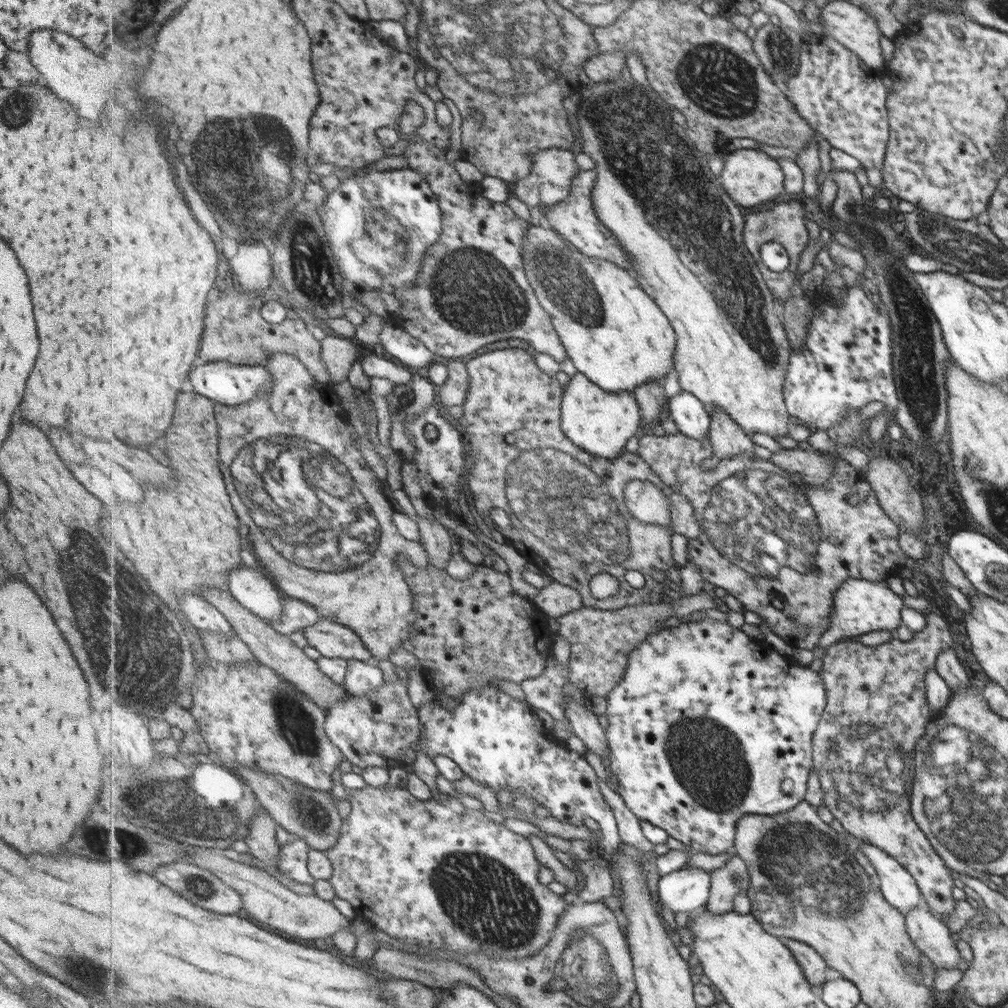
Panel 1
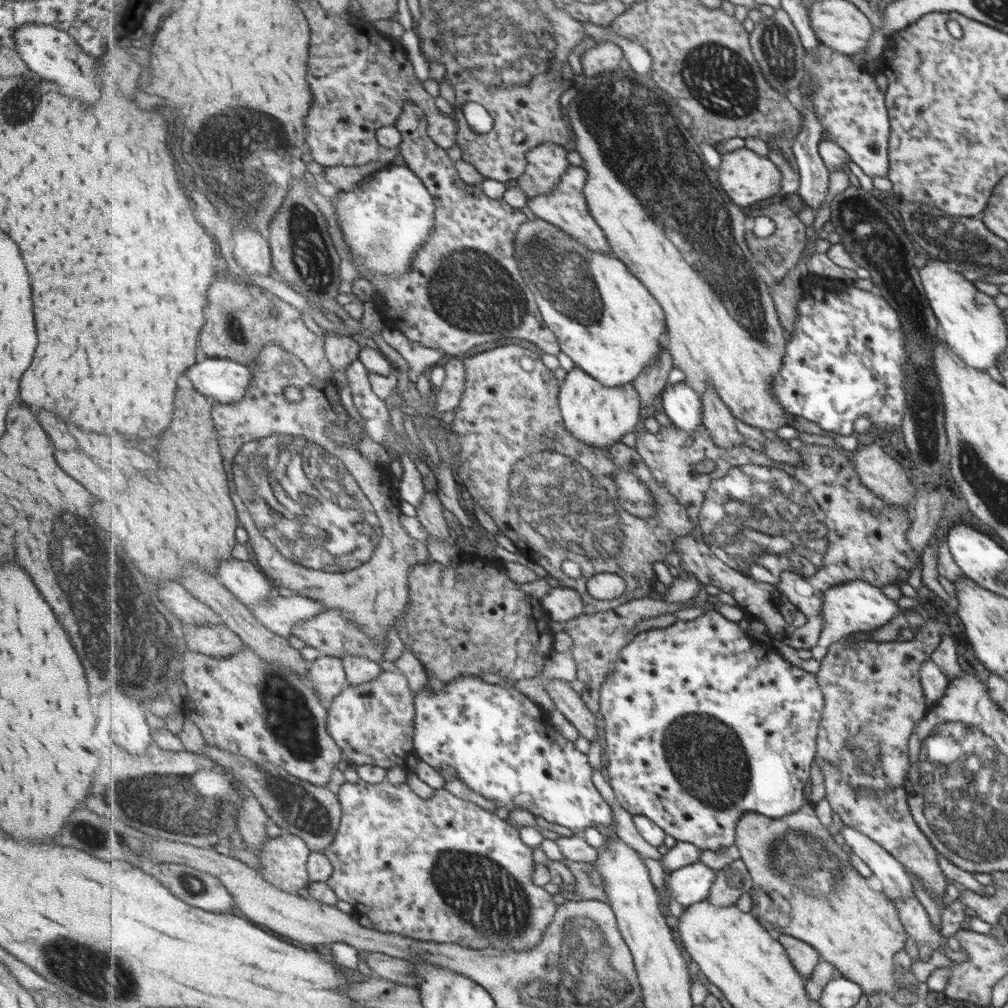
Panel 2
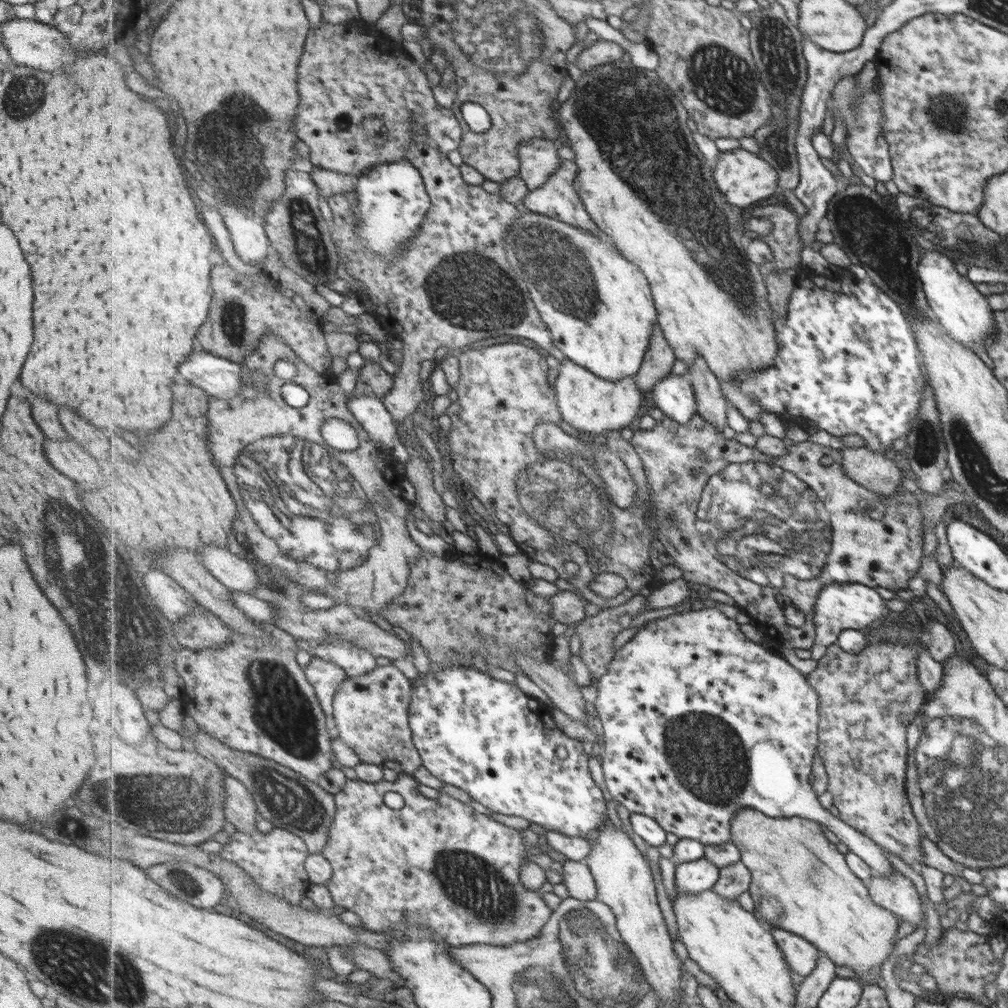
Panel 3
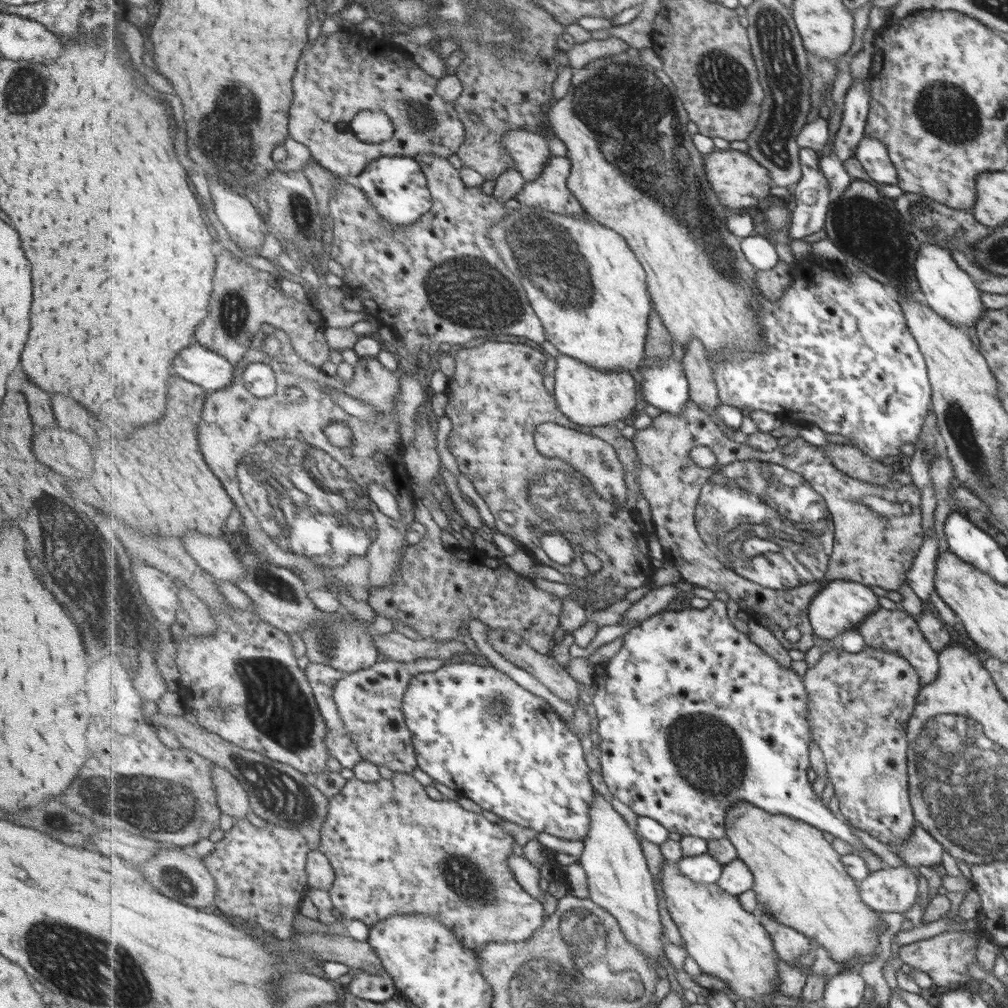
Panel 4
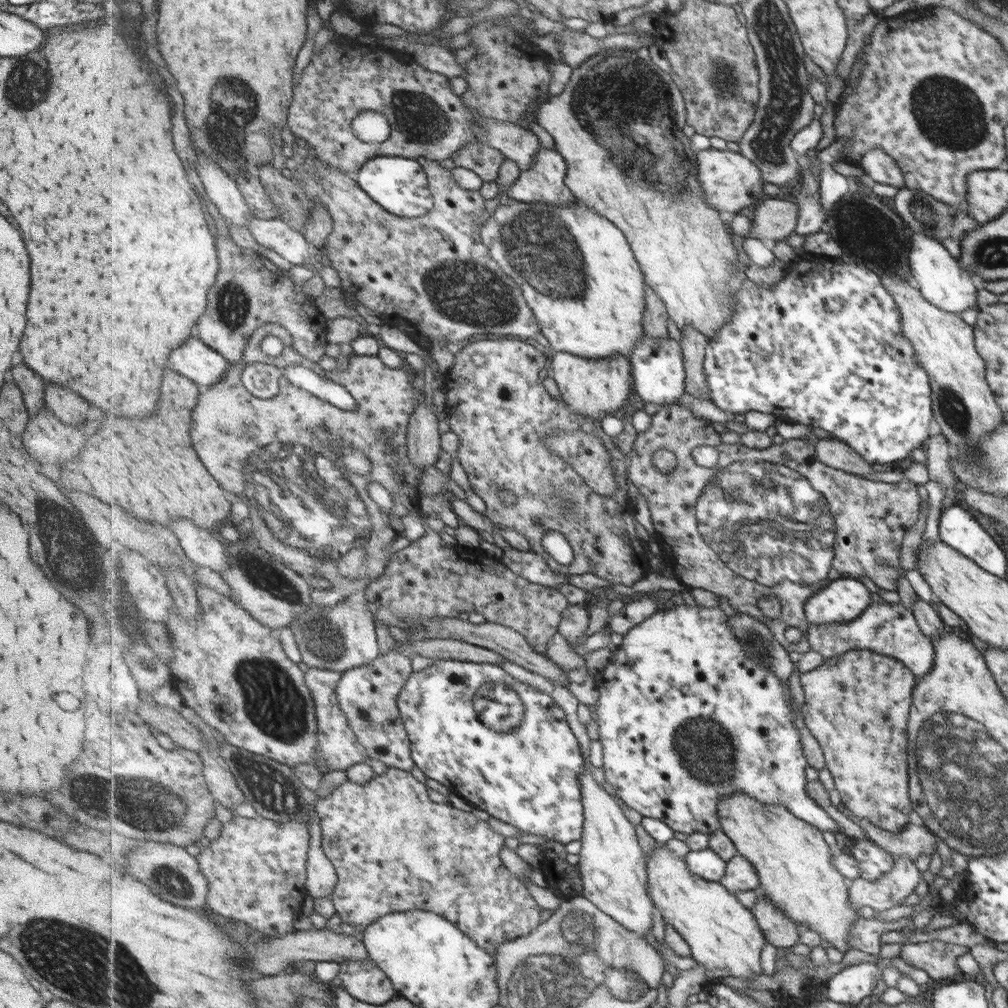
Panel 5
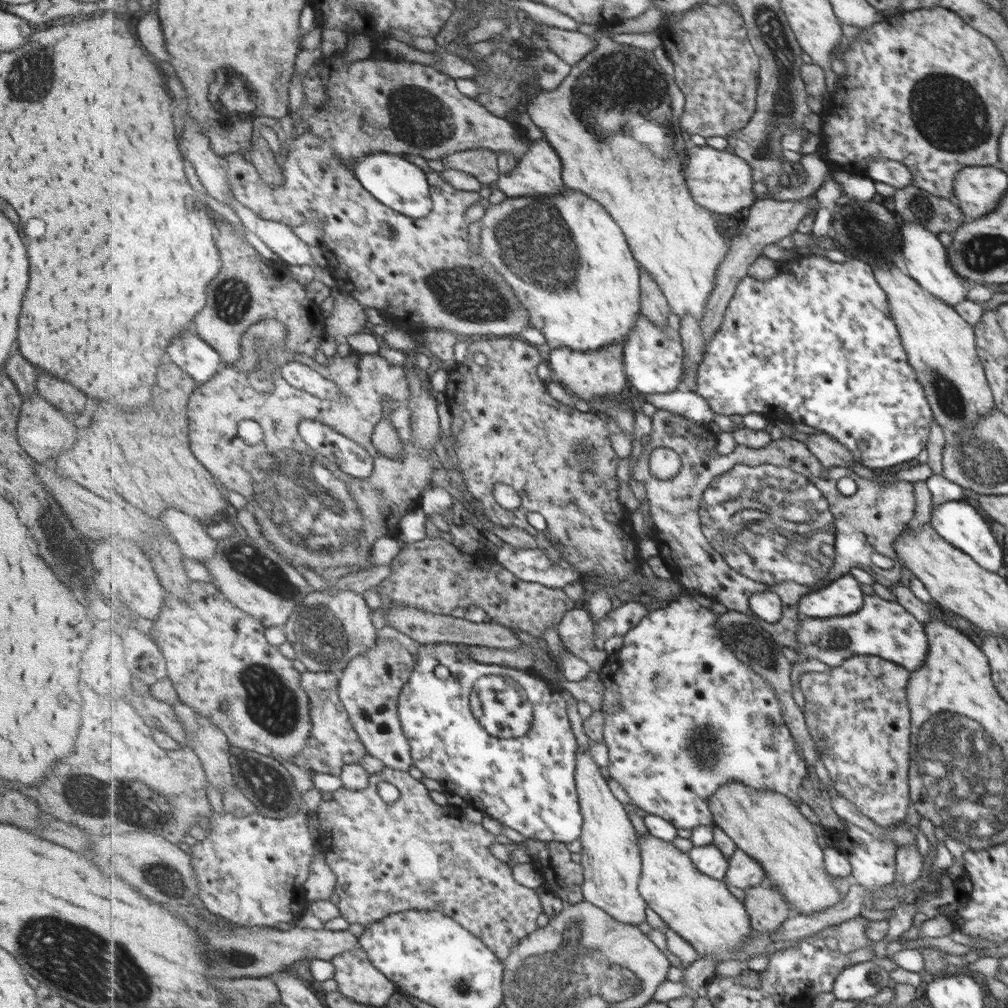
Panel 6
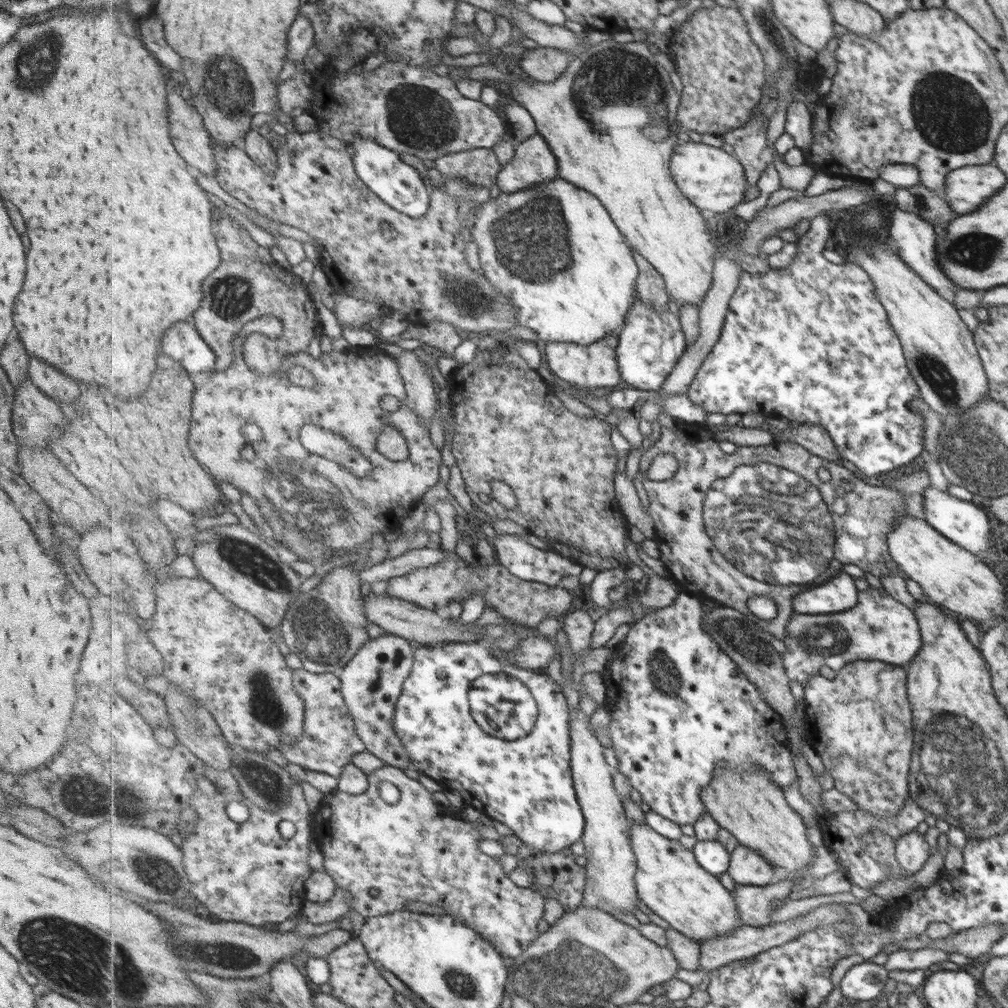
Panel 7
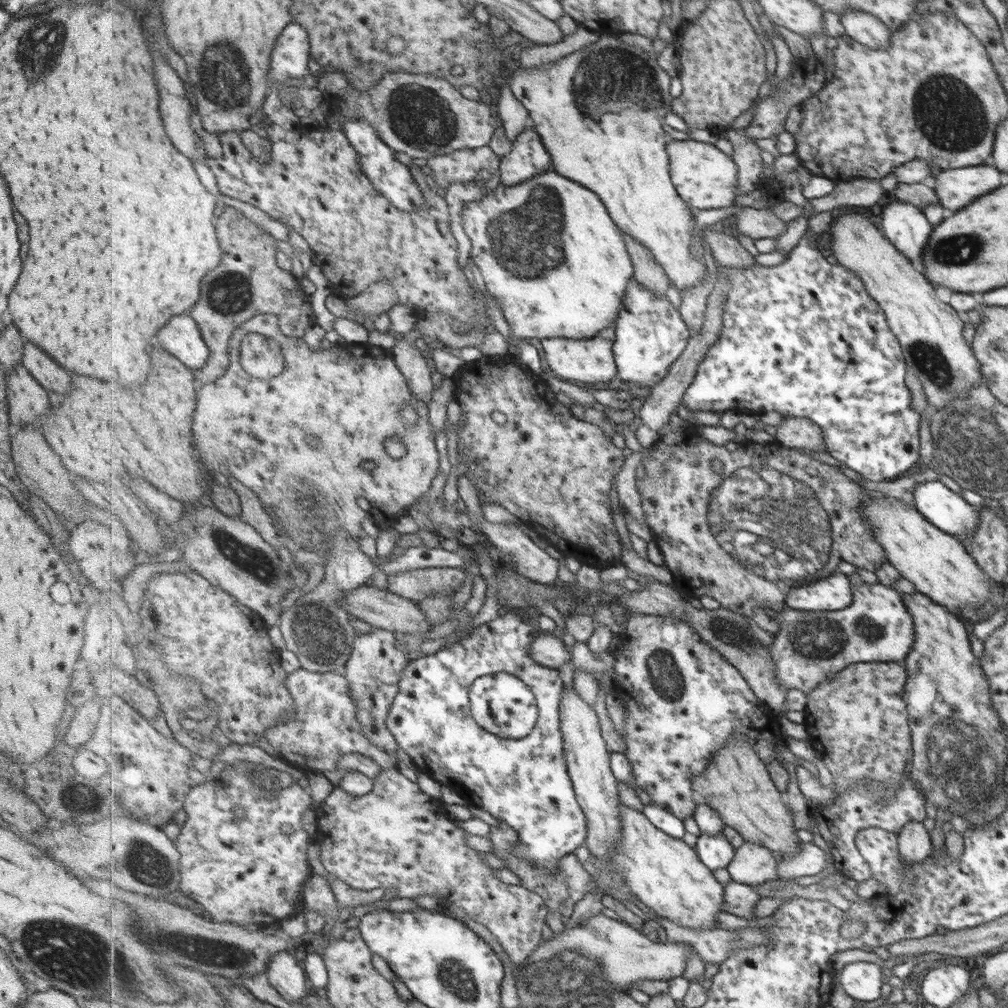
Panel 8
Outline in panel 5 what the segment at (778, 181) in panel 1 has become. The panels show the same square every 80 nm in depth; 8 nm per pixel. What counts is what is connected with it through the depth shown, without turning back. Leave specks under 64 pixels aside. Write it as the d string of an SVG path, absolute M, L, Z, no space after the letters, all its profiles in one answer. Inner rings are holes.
M710 148L700 150L698 153L697 180L701 183L700 188L705 193L705 201L717 211L721 211L729 217L747 206L758 206L766 201L768 196L763 194L762 170L746 156L740 152L736 153L731 150L717 150Z

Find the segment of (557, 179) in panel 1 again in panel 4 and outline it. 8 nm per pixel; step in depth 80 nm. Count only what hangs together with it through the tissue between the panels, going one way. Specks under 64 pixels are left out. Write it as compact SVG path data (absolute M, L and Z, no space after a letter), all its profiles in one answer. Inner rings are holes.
M515 128L504 134L502 142L505 142L506 150L509 150L523 179L535 182L535 179L543 176L543 169L553 157L546 137L527 129Z

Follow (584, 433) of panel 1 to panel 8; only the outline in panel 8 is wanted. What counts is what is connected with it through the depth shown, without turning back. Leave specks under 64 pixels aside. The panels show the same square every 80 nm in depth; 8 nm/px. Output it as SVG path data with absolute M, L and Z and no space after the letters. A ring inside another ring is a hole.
M609 326L609 328L599 333L597 337L590 339L577 340L555 337L544 338L541 343L546 355L546 361L550 364L555 374L565 381L578 385L585 382L604 382L612 387L616 383L618 376L618 363L614 357L616 338L616 326Z

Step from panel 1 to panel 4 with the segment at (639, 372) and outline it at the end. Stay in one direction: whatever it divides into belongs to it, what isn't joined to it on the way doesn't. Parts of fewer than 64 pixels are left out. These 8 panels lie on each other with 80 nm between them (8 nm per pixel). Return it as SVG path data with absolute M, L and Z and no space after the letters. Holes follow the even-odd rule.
M522 204L497 224L491 235L510 269L521 277L521 286L528 292L537 319L546 328L547 340L560 354L612 373L617 369L633 374L639 371L646 354L654 307L647 271L623 236L588 214L585 218L573 218Z

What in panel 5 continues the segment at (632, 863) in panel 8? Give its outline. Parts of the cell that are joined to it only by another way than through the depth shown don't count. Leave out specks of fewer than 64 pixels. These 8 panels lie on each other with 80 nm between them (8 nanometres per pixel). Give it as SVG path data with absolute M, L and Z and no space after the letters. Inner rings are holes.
M659 845L647 859L648 891L654 905L660 911L666 923L674 926L691 947L693 959L704 964L712 973L714 968L729 971L730 976L740 978L755 978L763 972L761 969L761 950L768 940L759 926L752 909L745 908L726 886L700 877L690 869L686 857L673 854L667 846Z

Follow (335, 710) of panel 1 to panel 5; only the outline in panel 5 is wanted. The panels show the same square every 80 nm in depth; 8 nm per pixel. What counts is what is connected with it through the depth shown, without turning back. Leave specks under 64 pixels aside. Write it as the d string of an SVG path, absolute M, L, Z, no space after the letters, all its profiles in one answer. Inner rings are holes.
M399 651L379 654L371 664L351 668L342 674L336 694L353 732L367 749L369 759L377 759L387 767L410 771L416 767L412 742L405 729L398 705L399 696L411 679L413 662Z

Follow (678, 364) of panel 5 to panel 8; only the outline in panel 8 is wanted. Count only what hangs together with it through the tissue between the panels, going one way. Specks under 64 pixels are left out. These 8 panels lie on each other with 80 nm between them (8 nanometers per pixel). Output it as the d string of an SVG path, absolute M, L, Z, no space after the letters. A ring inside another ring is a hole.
M637 280L630 282L622 307L616 322L617 338L614 344L614 357L618 363L617 378L653 388L669 374L671 365L685 352L694 334L687 328L682 312L673 306L667 295L645 288Z

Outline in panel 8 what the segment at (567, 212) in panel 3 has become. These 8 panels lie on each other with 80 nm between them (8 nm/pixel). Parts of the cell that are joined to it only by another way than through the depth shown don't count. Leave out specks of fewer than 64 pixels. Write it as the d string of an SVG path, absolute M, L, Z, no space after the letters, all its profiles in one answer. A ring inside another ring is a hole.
M527 127L512 143L511 152L503 158L500 157L500 184L517 186L531 178L537 178L539 174L545 174L546 170L554 170L550 151L542 141L542 135L535 128Z

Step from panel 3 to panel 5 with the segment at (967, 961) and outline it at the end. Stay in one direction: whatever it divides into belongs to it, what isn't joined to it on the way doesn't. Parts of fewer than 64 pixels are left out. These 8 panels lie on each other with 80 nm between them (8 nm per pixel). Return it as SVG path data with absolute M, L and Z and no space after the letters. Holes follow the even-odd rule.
M939 940L903 945L899 957L906 964L924 970L933 980L951 982L956 970L955 959L968 952L965 946L945 944Z

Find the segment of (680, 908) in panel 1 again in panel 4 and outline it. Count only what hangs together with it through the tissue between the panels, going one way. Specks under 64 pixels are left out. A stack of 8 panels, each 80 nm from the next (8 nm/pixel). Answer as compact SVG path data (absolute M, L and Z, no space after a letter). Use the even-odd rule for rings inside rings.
M709 852L699 856L683 857L677 864L682 873L691 880L708 885L717 883L722 877L724 869L724 864Z

